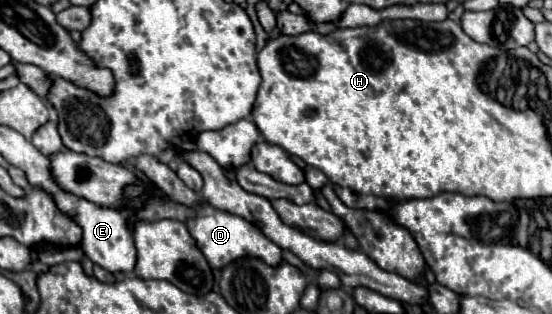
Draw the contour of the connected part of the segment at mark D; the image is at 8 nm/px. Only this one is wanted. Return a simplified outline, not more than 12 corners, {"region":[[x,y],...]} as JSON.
{"region":[[226,211],[186,221],[212,267],[256,257],[278,267],[282,249]]}

